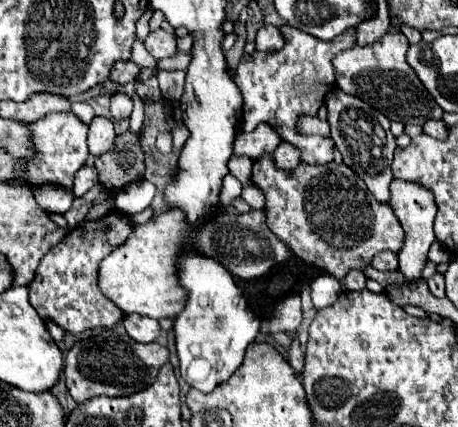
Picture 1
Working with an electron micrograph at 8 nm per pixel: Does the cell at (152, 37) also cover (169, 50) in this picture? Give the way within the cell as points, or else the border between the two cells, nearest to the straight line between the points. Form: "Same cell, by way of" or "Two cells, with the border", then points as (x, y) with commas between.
Same cell, by way of (160, 46)

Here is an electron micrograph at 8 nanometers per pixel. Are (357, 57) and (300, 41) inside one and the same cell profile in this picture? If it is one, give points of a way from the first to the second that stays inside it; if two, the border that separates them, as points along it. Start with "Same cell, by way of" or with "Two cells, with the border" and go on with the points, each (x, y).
Two cells, with the border (336, 87), (335, 71), (332, 63), (333, 58), (337, 54), (339, 54), (339, 52), (348, 50), (349, 48), (354, 48), (356, 45)

